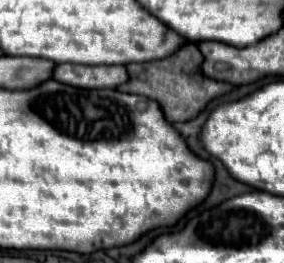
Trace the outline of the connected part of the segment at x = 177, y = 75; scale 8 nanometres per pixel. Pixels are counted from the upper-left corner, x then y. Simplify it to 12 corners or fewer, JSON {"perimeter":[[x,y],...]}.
{"perimeter":[[189,43],[127,65],[119,89],[155,99],[171,123],[195,119],[235,89],[205,77]]}

